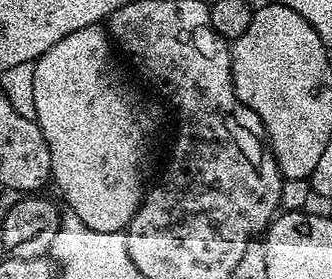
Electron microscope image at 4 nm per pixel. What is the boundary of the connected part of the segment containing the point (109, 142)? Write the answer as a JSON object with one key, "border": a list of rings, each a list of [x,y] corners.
{"border":[[[103,26],[83,27],[78,29],[78,33],[70,33],[58,45],[54,45],[45,55],[35,60],[34,69],[34,109],[36,110],[36,123],[42,129],[42,133],[48,142],[50,157],[52,158],[51,178],[56,179],[60,186],[60,191],[64,194],[64,199],[68,202],[67,210],[77,215],[90,229],[97,230],[98,233],[110,234],[115,231],[123,232],[128,223],[134,217],[134,213],[140,207],[140,202],[144,200],[146,194],[146,182],[144,183],[144,158],[148,155],[148,115],[140,108],[140,103],[136,100],[136,95],[124,84],[124,79],[120,76],[120,71],[116,68],[116,63],[112,60],[114,43],[107,30]]]}

